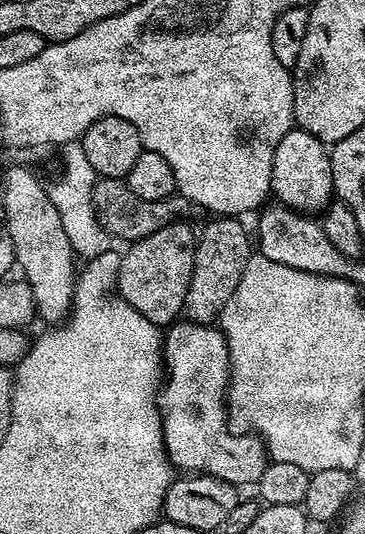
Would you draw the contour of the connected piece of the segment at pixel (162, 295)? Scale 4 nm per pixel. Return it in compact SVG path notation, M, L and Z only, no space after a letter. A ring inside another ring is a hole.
M174 222L161 232L153 232L153 236L145 236L141 240L130 243L126 247L127 255L117 265L117 294L123 301L127 302L145 320L160 328L167 328L172 325L184 313L186 293L189 287L190 276L193 274L194 252L197 241L197 234L191 222Z

